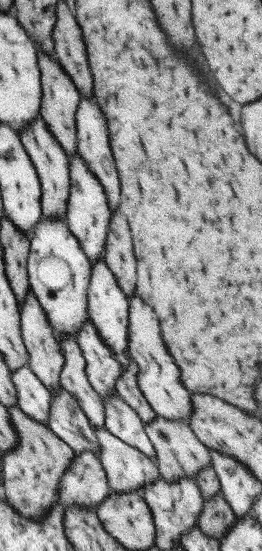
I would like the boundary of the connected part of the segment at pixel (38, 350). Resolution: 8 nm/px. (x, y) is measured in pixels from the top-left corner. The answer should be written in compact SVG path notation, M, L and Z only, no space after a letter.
M31 289L20 306L20 313L21 336L29 353L28 366L52 395L52 391L61 388L60 374L65 358L52 326Z

